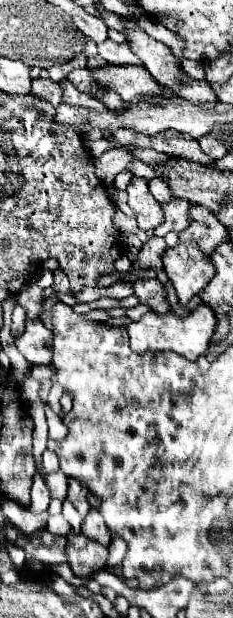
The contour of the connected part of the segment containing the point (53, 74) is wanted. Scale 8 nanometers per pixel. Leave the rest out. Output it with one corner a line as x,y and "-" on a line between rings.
78,58
78,60
72,60
72,62
68,62
68,64
62,64
62,66
52,66
48,72
50,72
50,78
52,80
56,80
56,82
60,82
60,80
64,80
66,76
68,76
68,72
70,72
70,64
78,64
82,58

